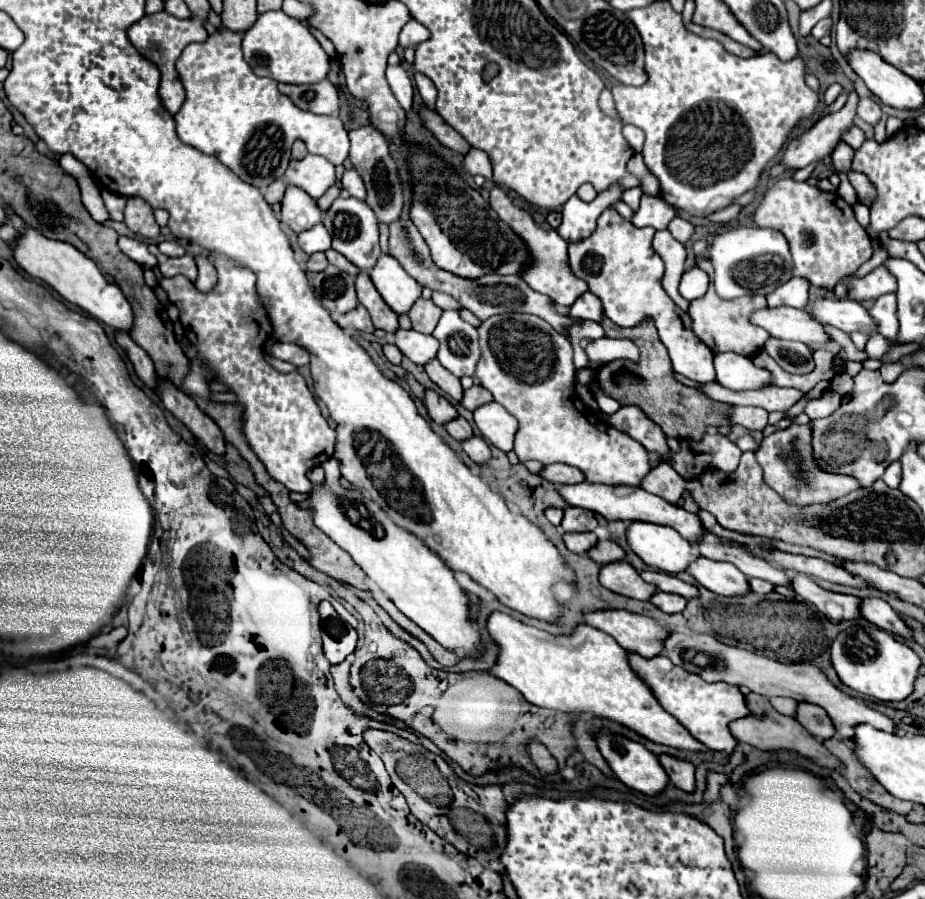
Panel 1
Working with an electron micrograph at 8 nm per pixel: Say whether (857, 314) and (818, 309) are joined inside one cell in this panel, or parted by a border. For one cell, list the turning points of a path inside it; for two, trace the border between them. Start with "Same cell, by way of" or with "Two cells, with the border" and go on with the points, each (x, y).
Same cell, by way of (850, 316)

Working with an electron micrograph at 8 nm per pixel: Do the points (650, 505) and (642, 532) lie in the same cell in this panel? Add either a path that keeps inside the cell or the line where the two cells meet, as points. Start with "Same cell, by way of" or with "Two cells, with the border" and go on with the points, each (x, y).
Two cells, with the border (626, 522), (644, 521), (672, 527), (689, 541), (691, 545), (697, 547)

